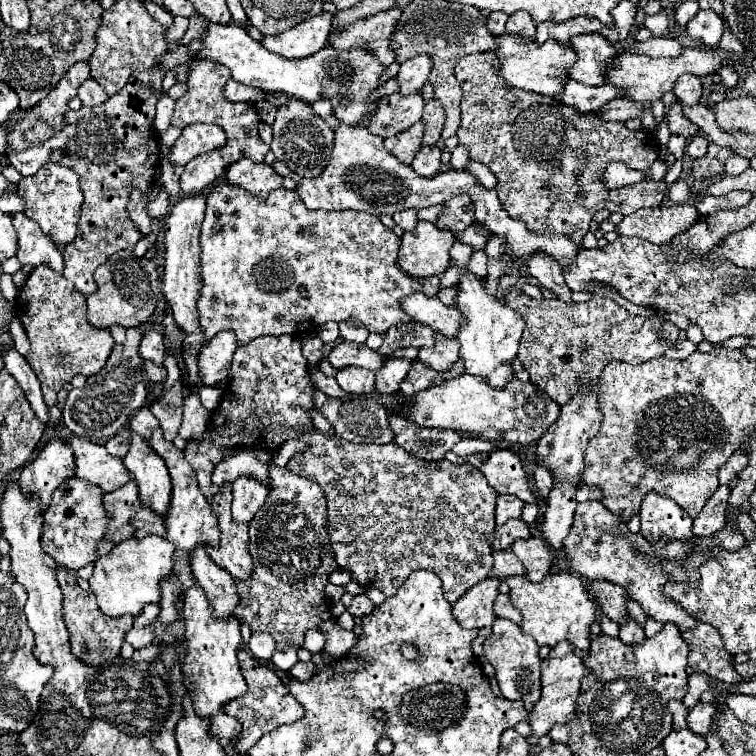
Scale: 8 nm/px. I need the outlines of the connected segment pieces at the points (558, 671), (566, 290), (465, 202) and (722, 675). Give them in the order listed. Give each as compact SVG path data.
M559 642L555 648L551 648L549 656L541 660L541 698L535 702L527 720L533 736L541 738L555 724L565 724L575 716L575 700L579 696L579 682L585 676L585 672L587 670L581 658L573 654L573 646L569 646L569 642Z
M535 254L527 260L527 270L535 276L545 288L553 290L559 300L571 304L571 288L563 280L561 266L549 254Z
M465 194L451 198L443 204L443 210L437 218L437 228L441 230L451 230L451 232L463 232L469 222L473 222L473 202L469 198L465 198Z
M697 622L695 628L683 632L683 638L689 646L687 674L707 672L709 676L725 684L739 682L739 674L731 664L731 654L725 652L717 628L705 622Z

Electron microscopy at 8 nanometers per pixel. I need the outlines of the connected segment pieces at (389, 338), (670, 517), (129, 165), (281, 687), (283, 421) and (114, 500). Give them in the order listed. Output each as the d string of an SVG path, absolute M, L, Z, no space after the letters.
M409 322L409 324L395 324L385 332L383 346L379 352L389 358L395 350L399 348L423 348L423 346L433 346L435 344L435 330L431 326L423 326L419 322Z
M647 494L641 504L641 534L649 542L663 538L669 540L687 540L691 536L691 518L689 514L669 498L657 494Z
M159 68L131 74L125 90L111 96L105 104L95 108L83 106L79 112L69 110L65 116L67 126L65 130L61 130L61 134L23 152L9 154L11 164L23 176L33 176L43 164L49 162L65 164L67 168L77 172L85 200L77 224L77 236L63 250L63 274L85 296L97 292L97 284L93 280L93 272L97 270L97 266L101 266L111 254L119 250L133 250L135 244L143 238L143 232L129 218L127 204L133 188L141 192L149 190L159 174L161 152L159 134L153 128L153 118L155 104L163 96L163 78L165 72L161 72Z
M239 650L239 668L241 668L241 674L243 674L249 690L245 696L231 700L225 708L225 712L229 716L239 718L243 724L243 740L237 740L237 750L241 754L245 754L245 750L255 746L259 742L259 738L263 734L267 734L269 730L275 730L281 724L291 724L291 722L301 720L305 714L305 708L293 698L293 694L287 690L287 686L279 680L279 676L269 666L257 662L245 650Z
M261 336L249 346L237 348L231 364L231 380L223 392L223 398L219 402L219 410L215 408L209 420L207 430L199 438L191 438L187 448L183 450L185 460L193 466L197 480L199 480L199 490L203 496L213 504L213 498L221 492L217 486L211 482L211 474L215 464L223 460L221 452L229 448L251 448L251 450L267 450L267 452L277 452L287 440L297 438L301 432L309 430L313 424L309 412L315 410L313 404L313 382L307 372L307 360L303 358L301 352L301 340L293 336Z
M129 480L125 486L117 488L115 492L103 494L103 506L109 518L107 530L105 530L105 540L109 540L111 544L119 544L127 538L143 538L149 534L157 534L157 536L165 536L165 522L159 514L155 514L149 506L143 506L139 500L139 488L137 482Z

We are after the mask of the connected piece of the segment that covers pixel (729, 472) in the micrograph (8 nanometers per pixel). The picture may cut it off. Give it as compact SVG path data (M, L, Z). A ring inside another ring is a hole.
M733 454L719 470L719 482L729 484L747 466L747 454Z

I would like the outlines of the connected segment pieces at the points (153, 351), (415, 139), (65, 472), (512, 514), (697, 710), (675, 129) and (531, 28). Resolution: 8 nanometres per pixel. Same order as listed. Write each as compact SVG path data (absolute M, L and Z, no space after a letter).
M147 332L141 340L141 346L139 346L139 354L145 358L145 360L151 360L155 362L157 366L163 364L163 356L165 356L165 342L163 342L163 336L157 334L157 332Z
M417 122L409 130L393 138L385 138L385 150L391 152L399 162L411 164L421 148L421 138L423 138L423 122Z
M53 438L33 460L21 470L19 488L25 496L39 498L39 508L45 512L51 504L53 492L61 482L73 478L73 452L65 446L65 440Z
M497 496L497 508L495 508L495 522L501 526L509 518L521 518L523 502L513 496Z
M697 702L697 706L689 712L687 716L687 724L689 730L693 730L699 736L707 736L709 726L713 722L713 716L717 714L717 706L715 704L705 704L705 702Z
M679 102L671 104L669 112L665 114L665 122L667 122L667 126L673 134L679 134L679 136L685 136L685 138L693 138L693 136L699 134L699 128L689 118L685 118Z
M515 12L507 20L507 34L517 34L523 40L531 42L535 38L535 24L525 12Z

